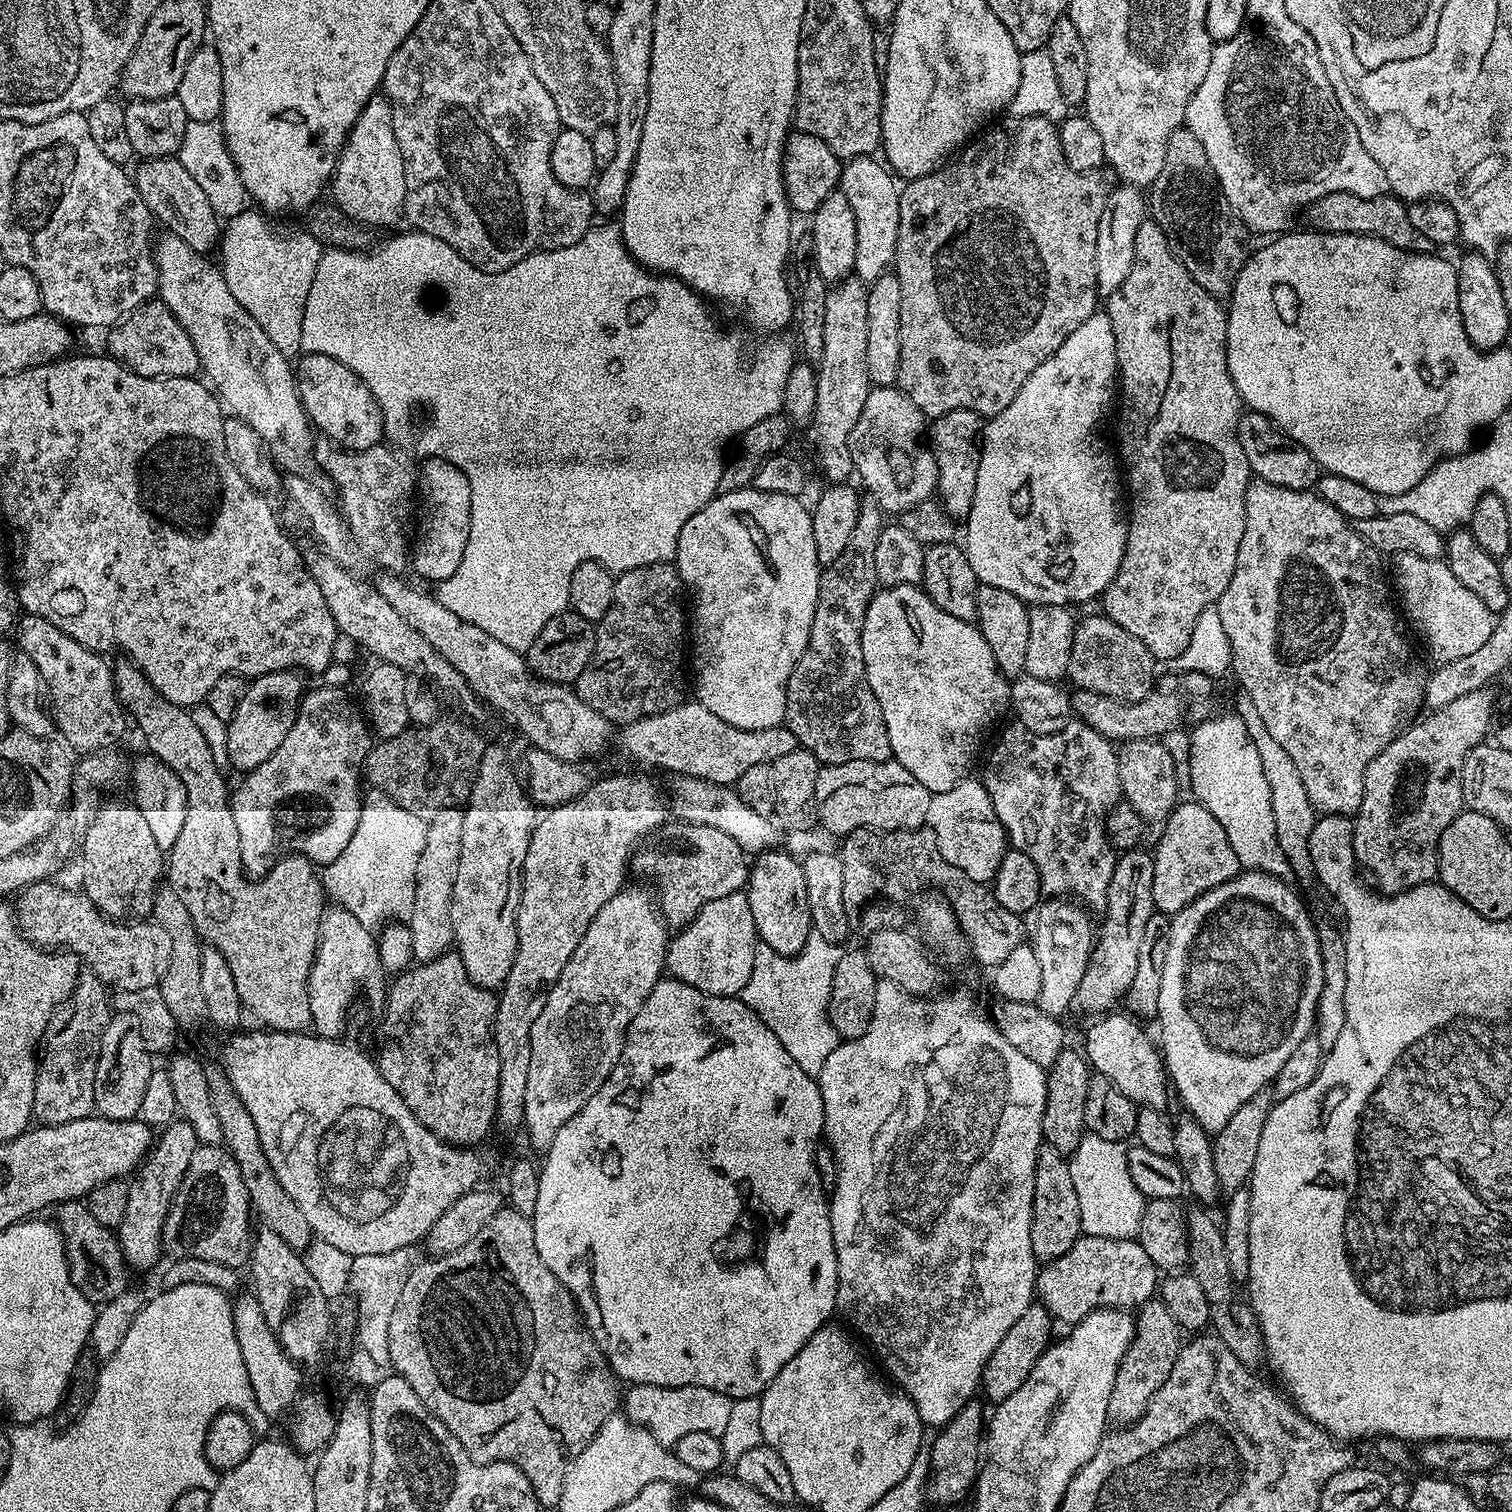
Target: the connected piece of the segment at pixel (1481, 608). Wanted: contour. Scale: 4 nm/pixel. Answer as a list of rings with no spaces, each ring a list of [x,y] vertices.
[[[1402,554],[1396,556],[1391,564],[1392,572],[1396,575],[1394,588],[1400,591],[1399,607],[1403,619],[1408,619],[1420,631],[1429,654],[1436,662],[1454,662],[1454,658],[1471,654],[1482,646],[1482,642],[1486,642],[1486,638],[1490,638],[1494,613],[1471,590],[1466,590],[1458,578],[1454,578],[1450,566],[1443,559],[1431,560],[1418,558],[1418,554]]]

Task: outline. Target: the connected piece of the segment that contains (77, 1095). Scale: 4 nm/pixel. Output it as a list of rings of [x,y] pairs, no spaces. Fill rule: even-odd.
[[[90,970],[81,971],[68,999],[52,1013],[47,1039],[36,1066],[32,1114],[40,1126],[69,1124],[93,1115],[94,1078],[100,1057],[100,1040],[114,1015],[110,989]]]

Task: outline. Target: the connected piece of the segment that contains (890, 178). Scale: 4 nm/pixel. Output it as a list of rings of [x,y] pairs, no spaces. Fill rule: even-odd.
[[[871,155],[847,161],[840,169],[838,185],[838,190],[844,195],[846,202],[850,202],[850,207],[854,210],[854,222],[858,225],[854,276],[855,279],[865,282],[882,278],[893,267],[900,225],[900,188],[897,177],[876,159],[875,155]]]

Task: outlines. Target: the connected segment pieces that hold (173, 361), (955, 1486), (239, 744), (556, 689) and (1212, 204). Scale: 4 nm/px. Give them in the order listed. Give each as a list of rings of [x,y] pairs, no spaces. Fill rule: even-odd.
[[[153,298],[137,306],[120,323],[107,329],[106,336],[107,355],[134,374],[144,376],[148,372],[157,372],[160,376],[195,377],[201,371],[198,350],[194,350],[190,334],[186,334],[178,318],[174,318],[174,314],[159,299]]]
[[[969,1402],[949,1424],[943,1425],[928,1452],[928,1483],[926,1496],[936,1504],[956,1504],[959,1500],[967,1501],[975,1489],[976,1477],[980,1475],[982,1463],[982,1437],[986,1432],[986,1412]]]
[[[293,670],[291,672],[271,672],[265,676],[255,677],[245,687],[244,697],[238,702],[231,720],[227,721],[228,737],[228,763],[234,769],[237,768],[240,774],[252,772],[266,758],[282,746],[286,734],[290,734],[290,726],[294,726],[296,709],[300,707],[301,699],[306,691],[301,673]]]
[[[380,574],[380,577],[374,580],[375,590],[382,594],[382,598],[386,598],[386,602],[390,602],[390,606],[394,606],[394,610],[398,610],[398,614],[402,614],[407,624],[414,626],[414,630],[418,630],[418,634],[426,638],[426,642],[430,642],[430,646],[434,646],[438,654],[442,654],[442,658],[446,658],[446,662],[450,662],[450,666],[454,666],[454,670],[458,670],[458,674],[462,674],[462,678],[475,695],[477,692],[478,695],[484,696],[490,707],[497,708],[502,715],[516,720],[521,734],[529,740],[527,743],[531,747],[549,752],[559,760],[580,762],[583,761],[583,756],[596,756],[607,746],[608,735],[611,734],[613,725],[602,714],[590,710],[590,706],[578,699],[571,687],[541,680],[528,667],[528,661],[521,653],[510,650],[510,646],[502,646],[498,638],[490,638],[486,630],[478,630],[478,626],[458,618],[458,614],[450,614],[450,610],[446,610],[446,606],[442,606],[442,602],[435,595],[427,596],[400,579],[404,578],[396,574]]]
[[[1186,126],[1170,134],[1162,174],[1150,186],[1150,216],[1166,234],[1172,253],[1190,270],[1194,282],[1214,297],[1231,297],[1236,275],[1250,255],[1250,248],[1244,245],[1246,229],[1226,202],[1202,142]]]

